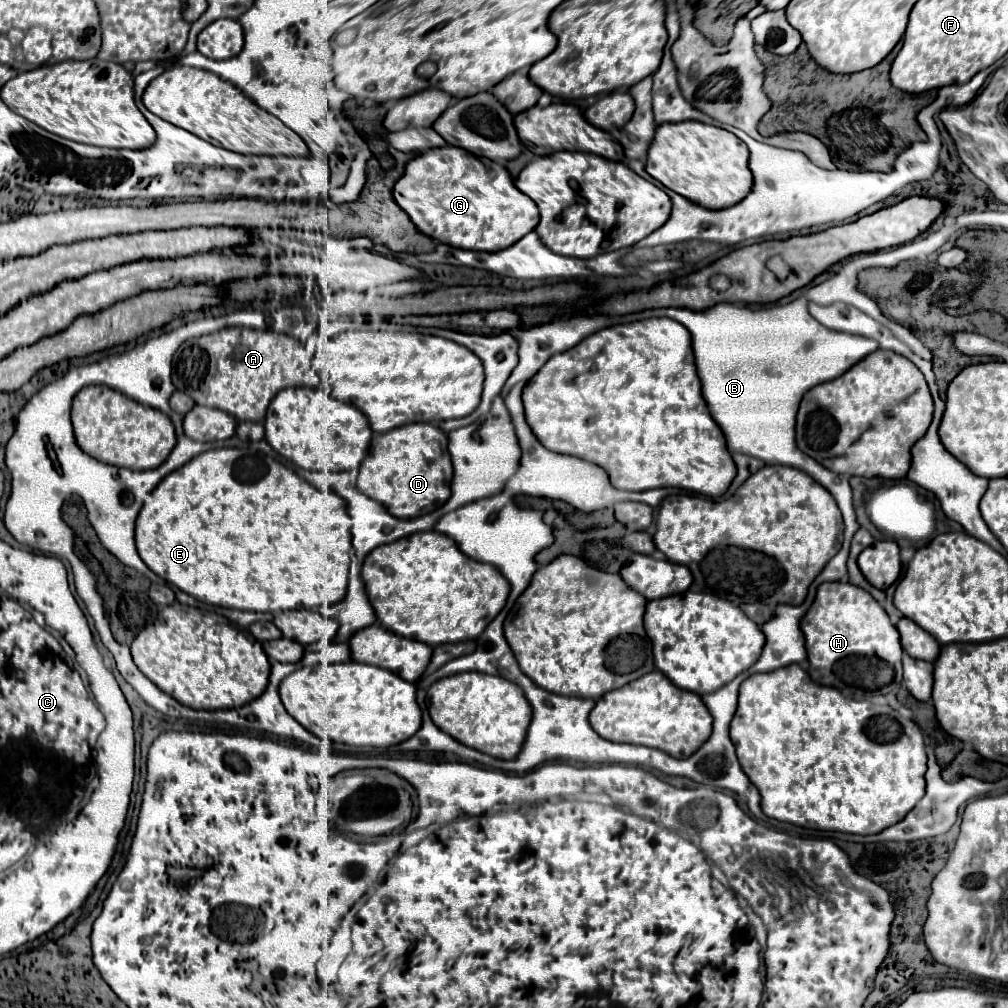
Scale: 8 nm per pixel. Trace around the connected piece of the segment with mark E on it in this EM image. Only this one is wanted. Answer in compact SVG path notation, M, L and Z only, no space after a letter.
M217 448L217 450L207 450L195 460L187 462L183 468L177 468L169 476L161 480L161 484L151 492L147 502L143 504L139 518L137 518L137 528L135 528L135 540L137 540L137 552L141 560L161 578L167 582L175 584L183 592L199 598L201 602L215 604L215 606L225 606L225 608L235 608L235 610L249 610L255 612L278 613L281 611L305 608L308 610L323 610L321 612L325 618L327 608L333 606L335 602L343 600L347 592L349 581L349 568L351 562L355 560L352 545L352 520L347 513L347 506L343 504L343 498L335 496L331 490L319 490L313 484L305 482L301 476L297 476L293 470L283 466L281 462L265 456L263 452L249 450L249 448Z

